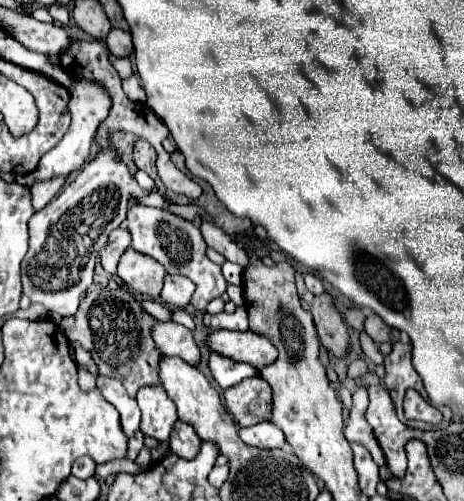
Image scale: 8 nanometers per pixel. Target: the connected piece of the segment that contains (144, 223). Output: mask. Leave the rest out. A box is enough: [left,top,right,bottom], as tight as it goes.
[127,203,225,311]

